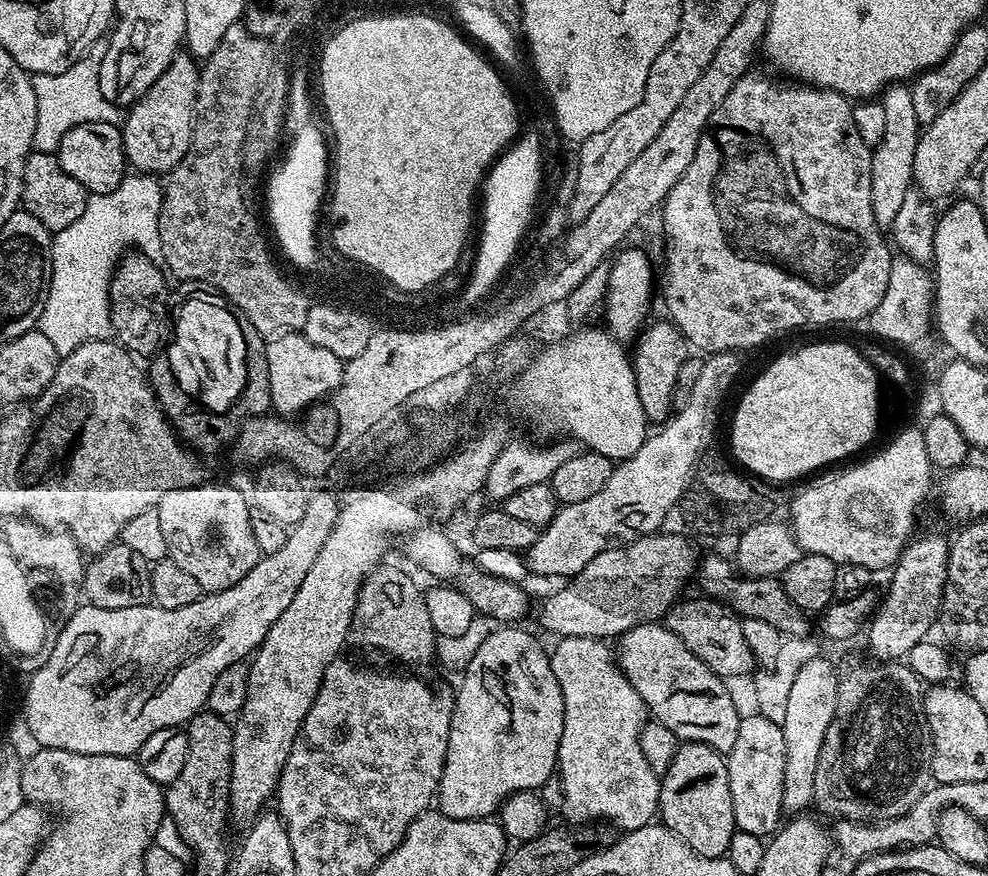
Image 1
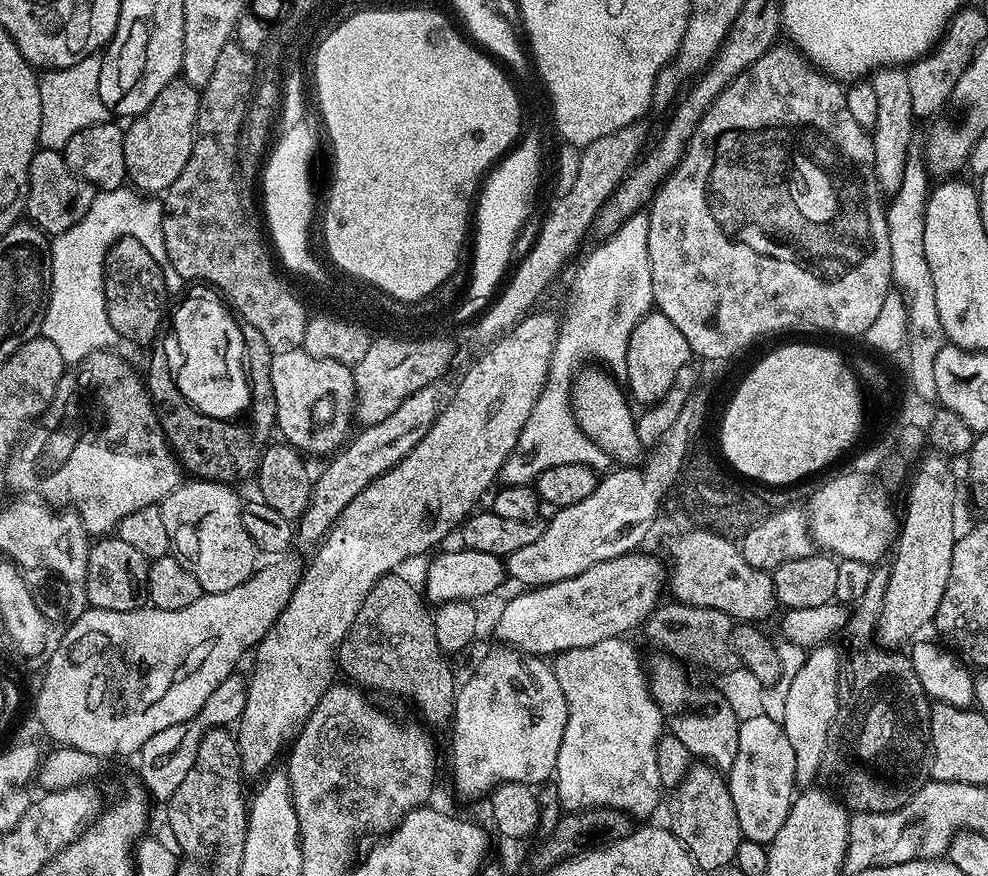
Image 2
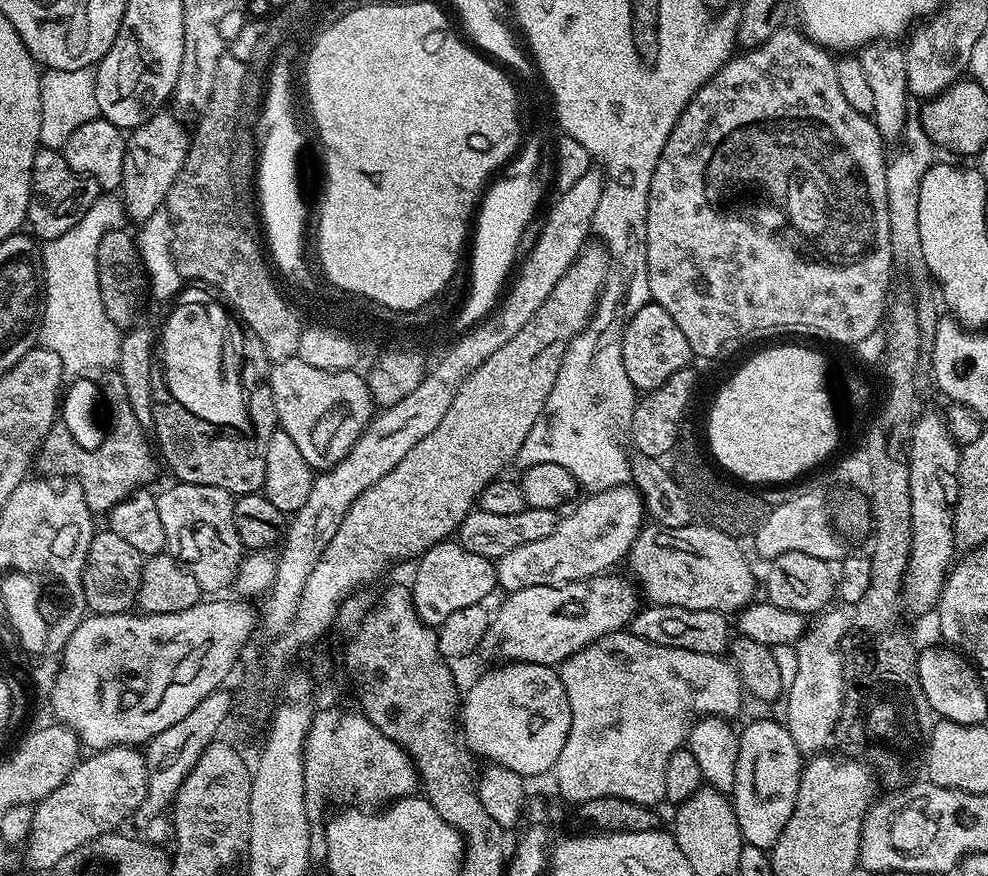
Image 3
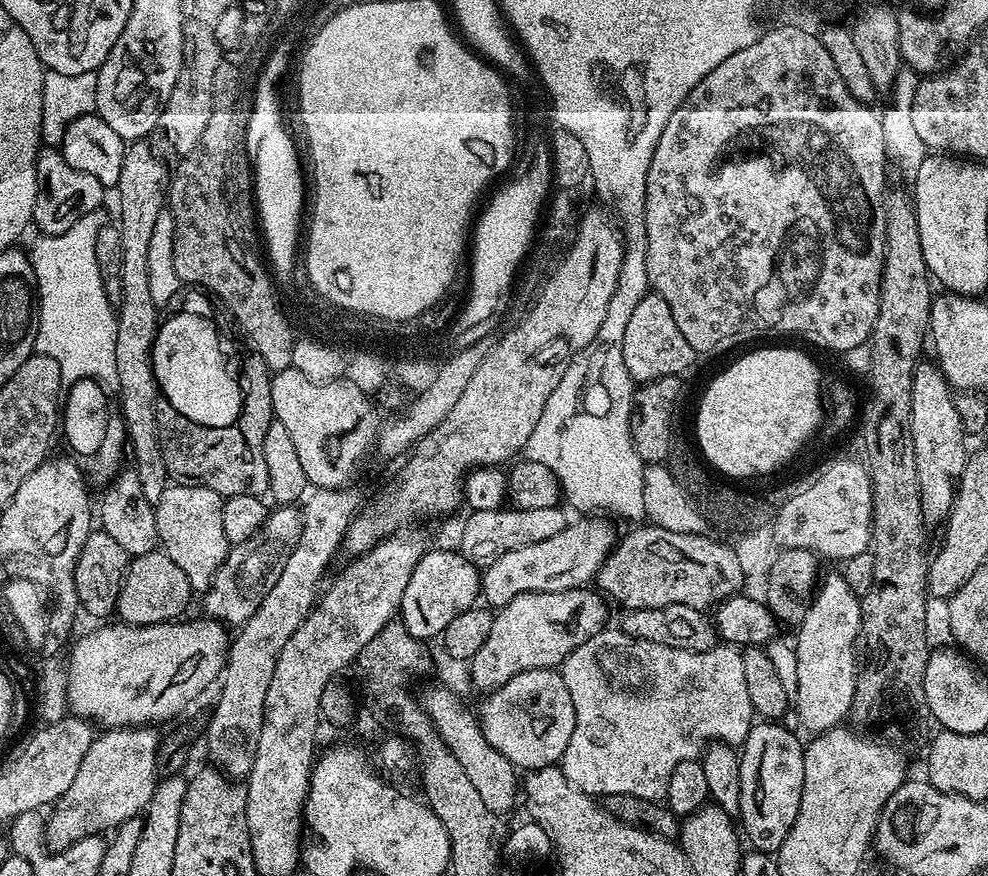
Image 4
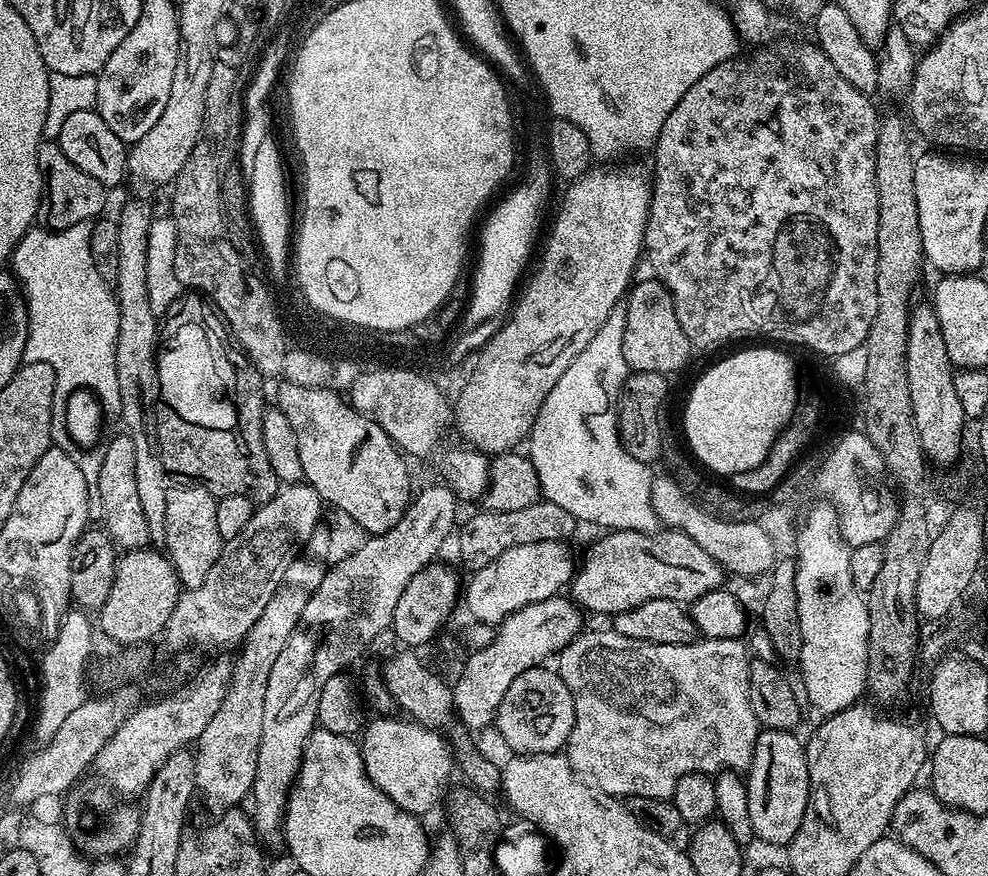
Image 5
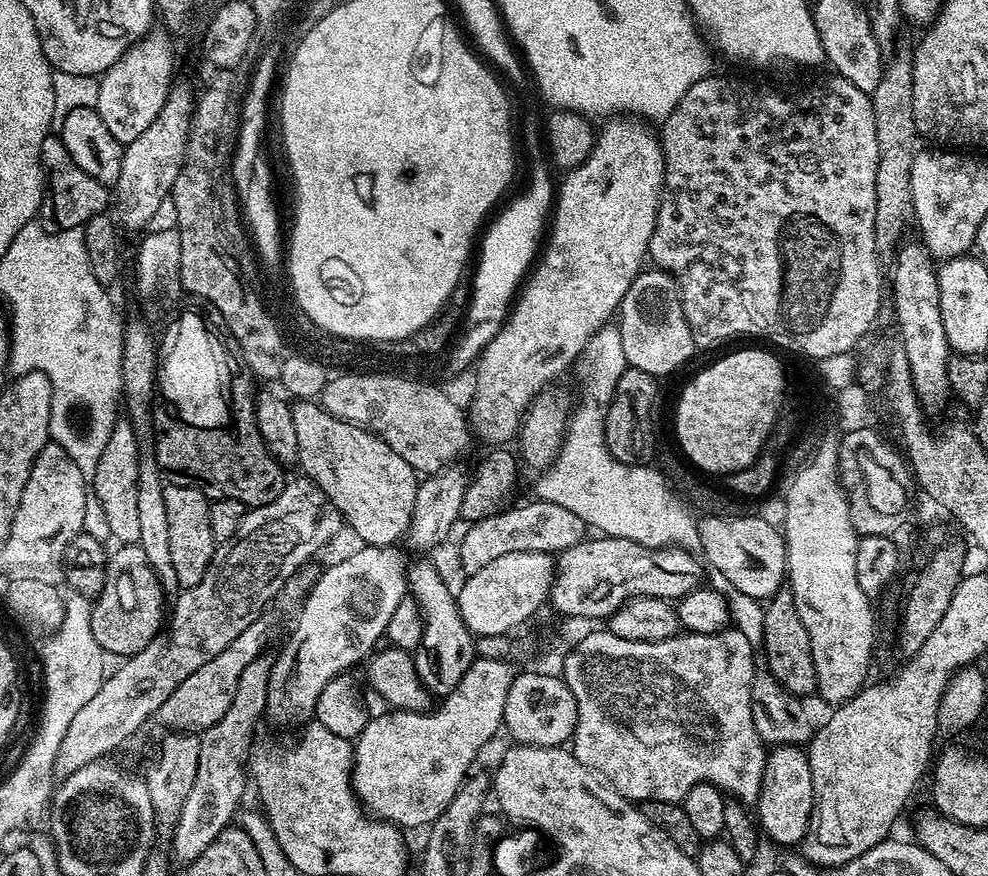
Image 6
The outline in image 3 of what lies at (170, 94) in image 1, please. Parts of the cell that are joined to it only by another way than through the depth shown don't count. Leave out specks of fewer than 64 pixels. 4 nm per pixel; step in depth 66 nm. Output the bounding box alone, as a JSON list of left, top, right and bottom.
[118,110,190,222]

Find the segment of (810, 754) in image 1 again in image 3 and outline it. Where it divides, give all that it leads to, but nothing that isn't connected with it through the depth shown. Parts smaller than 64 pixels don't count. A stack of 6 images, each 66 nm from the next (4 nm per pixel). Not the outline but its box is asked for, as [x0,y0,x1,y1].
[786,606,849,754]

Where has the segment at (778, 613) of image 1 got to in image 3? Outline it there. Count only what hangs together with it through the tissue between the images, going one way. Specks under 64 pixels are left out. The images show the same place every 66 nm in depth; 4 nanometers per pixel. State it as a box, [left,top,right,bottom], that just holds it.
[626,522,758,614]

